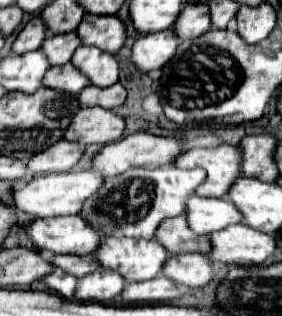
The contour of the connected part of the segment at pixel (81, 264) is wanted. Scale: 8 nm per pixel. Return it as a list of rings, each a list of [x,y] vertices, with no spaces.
[[[54,255],[54,257],[48,257],[48,261],[54,267],[58,267],[58,269],[62,269],[62,271],[74,275],[74,277],[84,277],[86,273],[92,273],[92,271],[100,269],[94,255],[84,255],[84,257],[78,257],[78,255]]]

